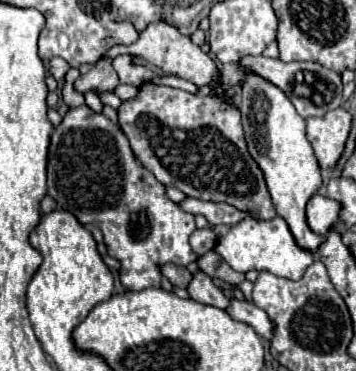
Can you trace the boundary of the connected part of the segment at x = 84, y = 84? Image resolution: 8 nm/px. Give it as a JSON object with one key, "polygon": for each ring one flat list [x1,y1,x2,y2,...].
{"polygon":[[109,58,99,60,87,74,79,76,73,84,73,88,81,94,87,94,87,92,93,92,93,94,113,92,117,86,119,86,119,78,117,78]]}

